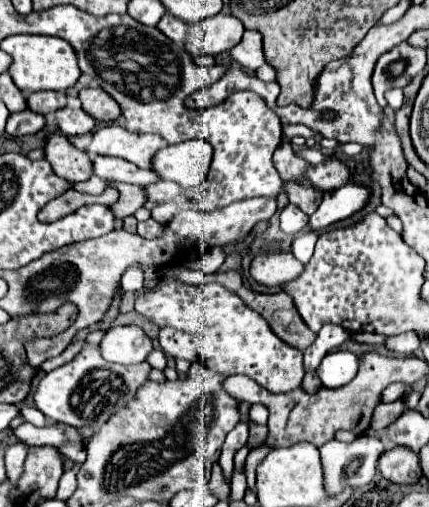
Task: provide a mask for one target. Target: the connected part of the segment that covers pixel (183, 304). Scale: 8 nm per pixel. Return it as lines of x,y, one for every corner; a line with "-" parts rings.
161,278
157,286
147,288
143,294
137,296
135,310
139,314
143,314
149,322
157,324
159,328
169,326
169,328
177,328
187,334
201,336
201,346
203,346
203,356
205,356
203,360
209,358
209,366
221,374
245,374
249,378
255,378
255,382
259,382
263,388
267,388
271,392
289,392
289,390
297,388
305,376
303,352
281,342
273,334
273,330
269,328
265,318
259,316
259,312
251,310
237,294
233,294
225,288
223,290
205,290
203,286
183,284
177,278

